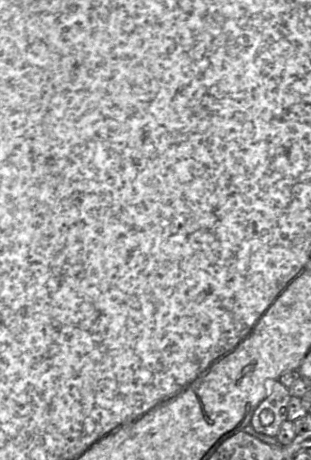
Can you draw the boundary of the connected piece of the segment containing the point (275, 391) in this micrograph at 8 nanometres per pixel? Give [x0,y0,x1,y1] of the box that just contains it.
[250,380,291,437]

